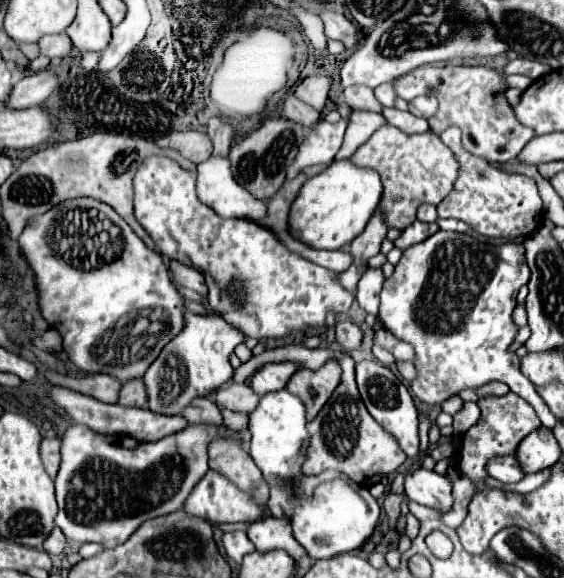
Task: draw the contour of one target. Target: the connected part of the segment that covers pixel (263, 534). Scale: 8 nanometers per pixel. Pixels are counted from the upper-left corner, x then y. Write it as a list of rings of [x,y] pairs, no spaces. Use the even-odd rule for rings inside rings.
[[[264,517],[262,521],[254,521],[248,527],[248,537],[256,545],[258,551],[272,551],[272,549],[284,549],[294,559],[306,557],[304,547],[294,539],[292,525],[284,519]]]

